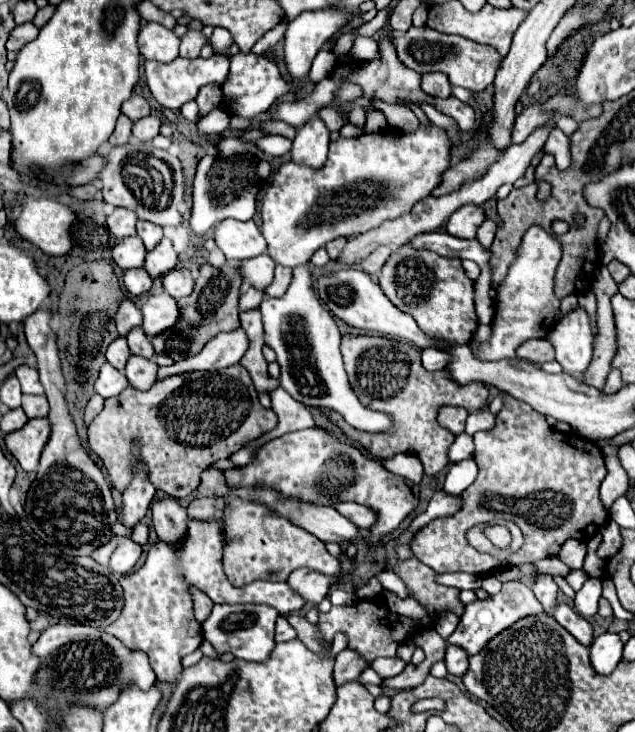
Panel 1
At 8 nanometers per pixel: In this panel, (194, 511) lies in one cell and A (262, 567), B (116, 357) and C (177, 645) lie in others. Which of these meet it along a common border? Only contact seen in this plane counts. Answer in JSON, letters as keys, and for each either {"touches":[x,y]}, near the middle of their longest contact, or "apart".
{"A":{"touches":[225,506]},"B":"apart","C":{"touches":[203,519]}}

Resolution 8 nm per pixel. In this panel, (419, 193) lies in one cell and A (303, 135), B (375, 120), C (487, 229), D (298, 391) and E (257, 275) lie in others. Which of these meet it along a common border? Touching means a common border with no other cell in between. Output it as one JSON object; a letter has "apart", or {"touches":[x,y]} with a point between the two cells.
{"A":{"touches":[309,165]},"B":{"touches":[377,131]},"C":"apart","D":{"touches":[300,265]},"E":{"touches":[271,258]}}

